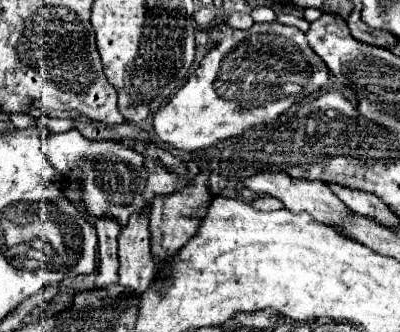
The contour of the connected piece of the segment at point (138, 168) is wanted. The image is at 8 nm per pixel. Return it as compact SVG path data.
M73 128L63 134L49 134L45 156L59 172L83 182L81 200L91 216L113 216L125 226L127 218L143 208L143 188L147 182L145 158L123 148L119 142L89 142Z

